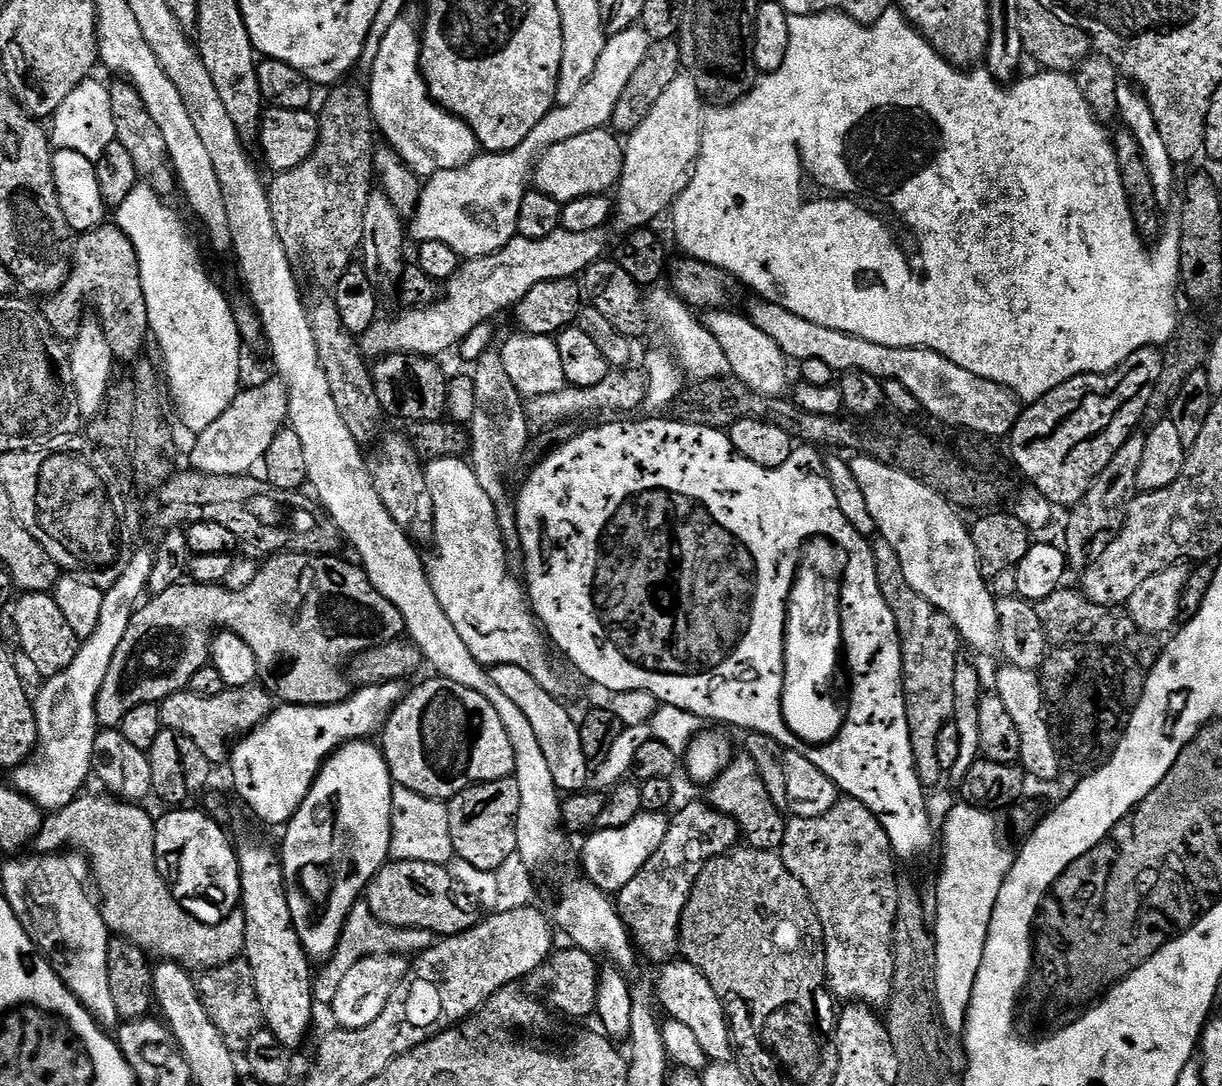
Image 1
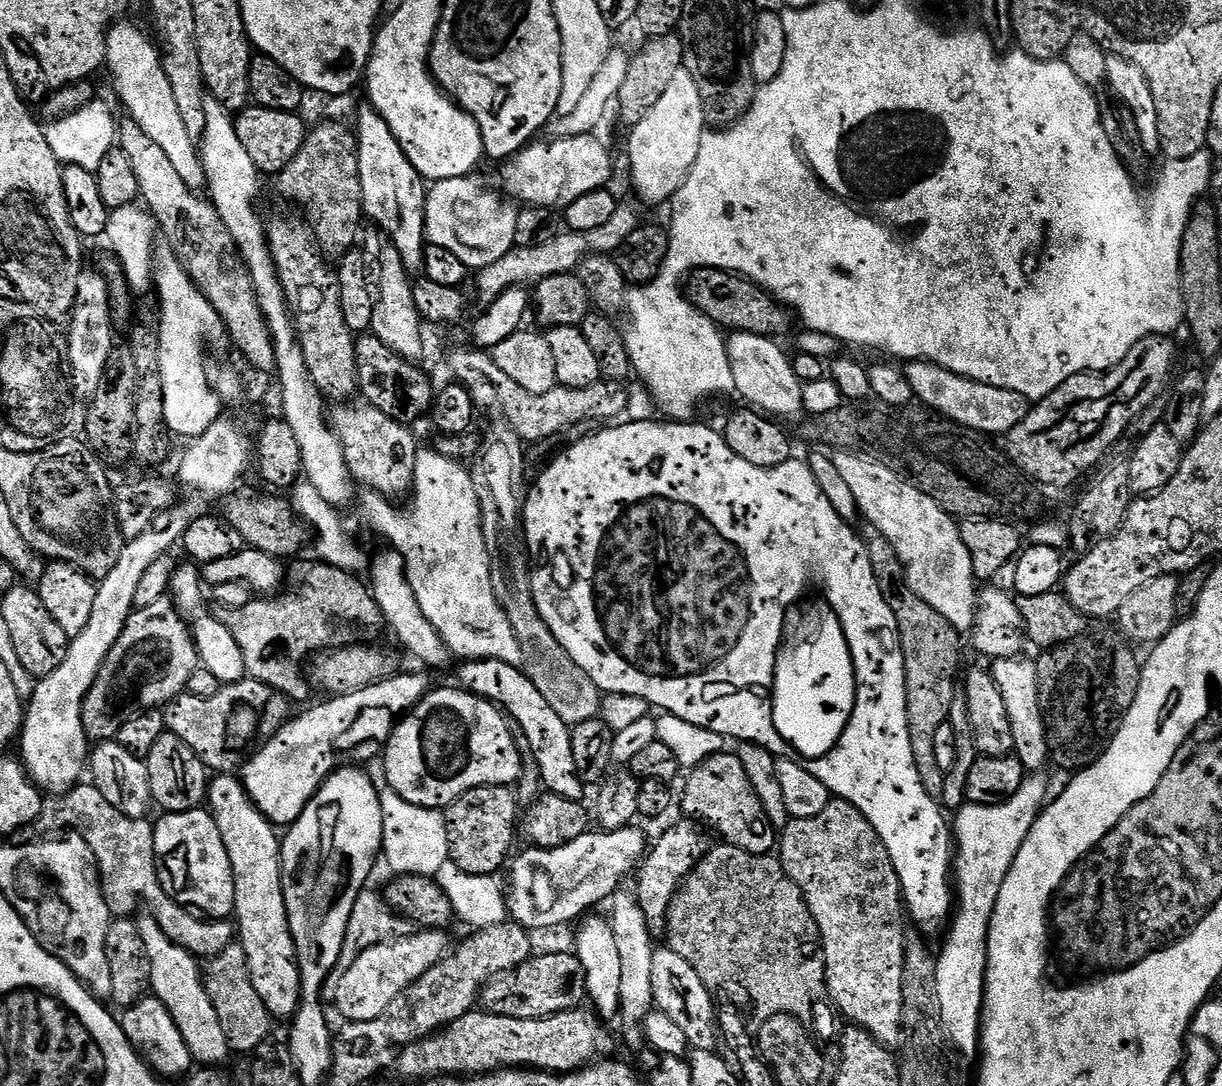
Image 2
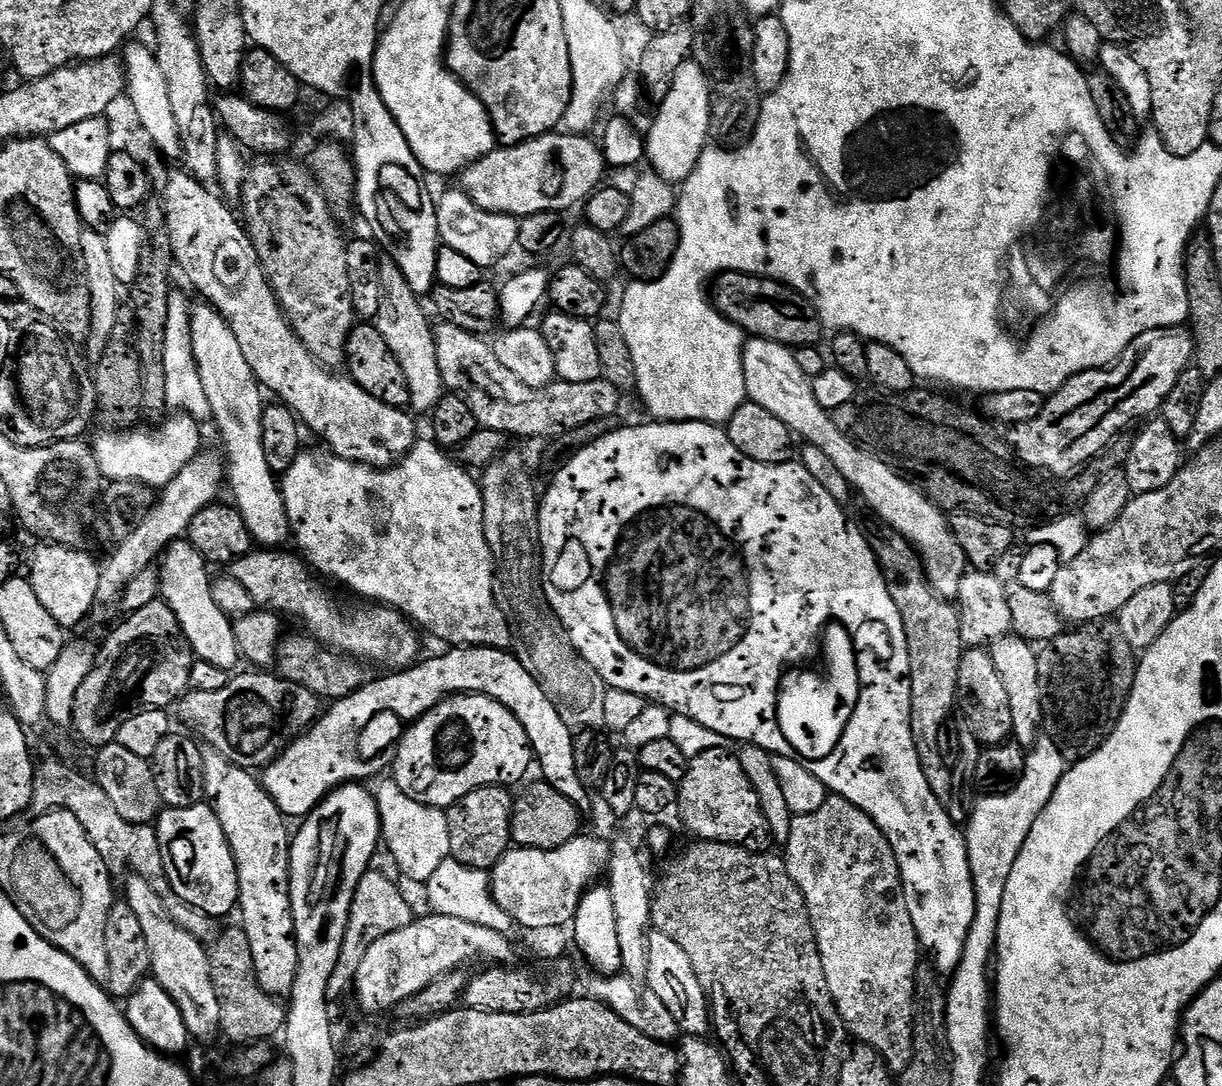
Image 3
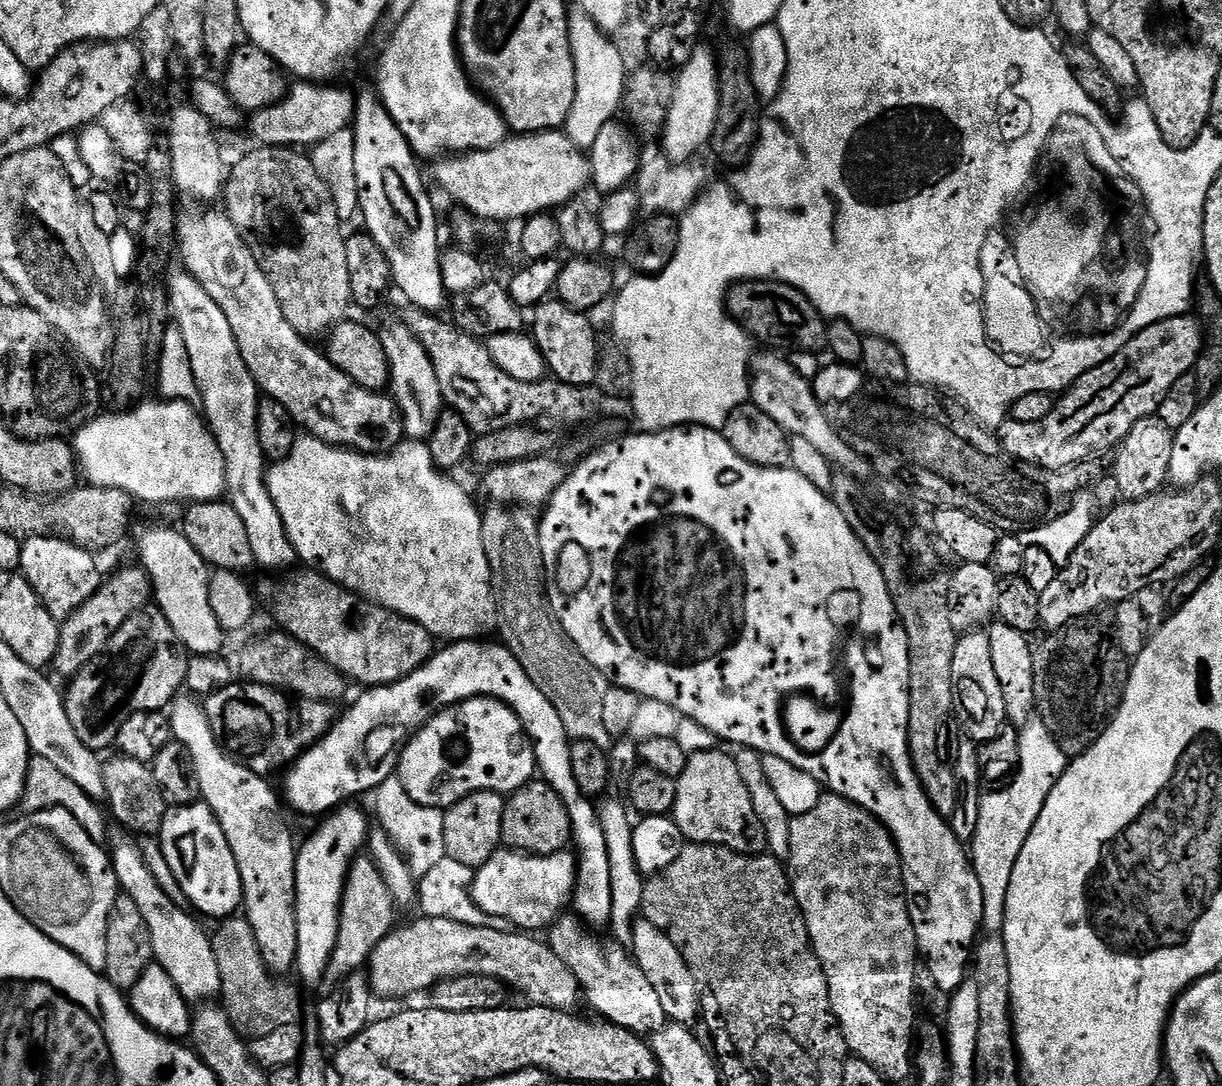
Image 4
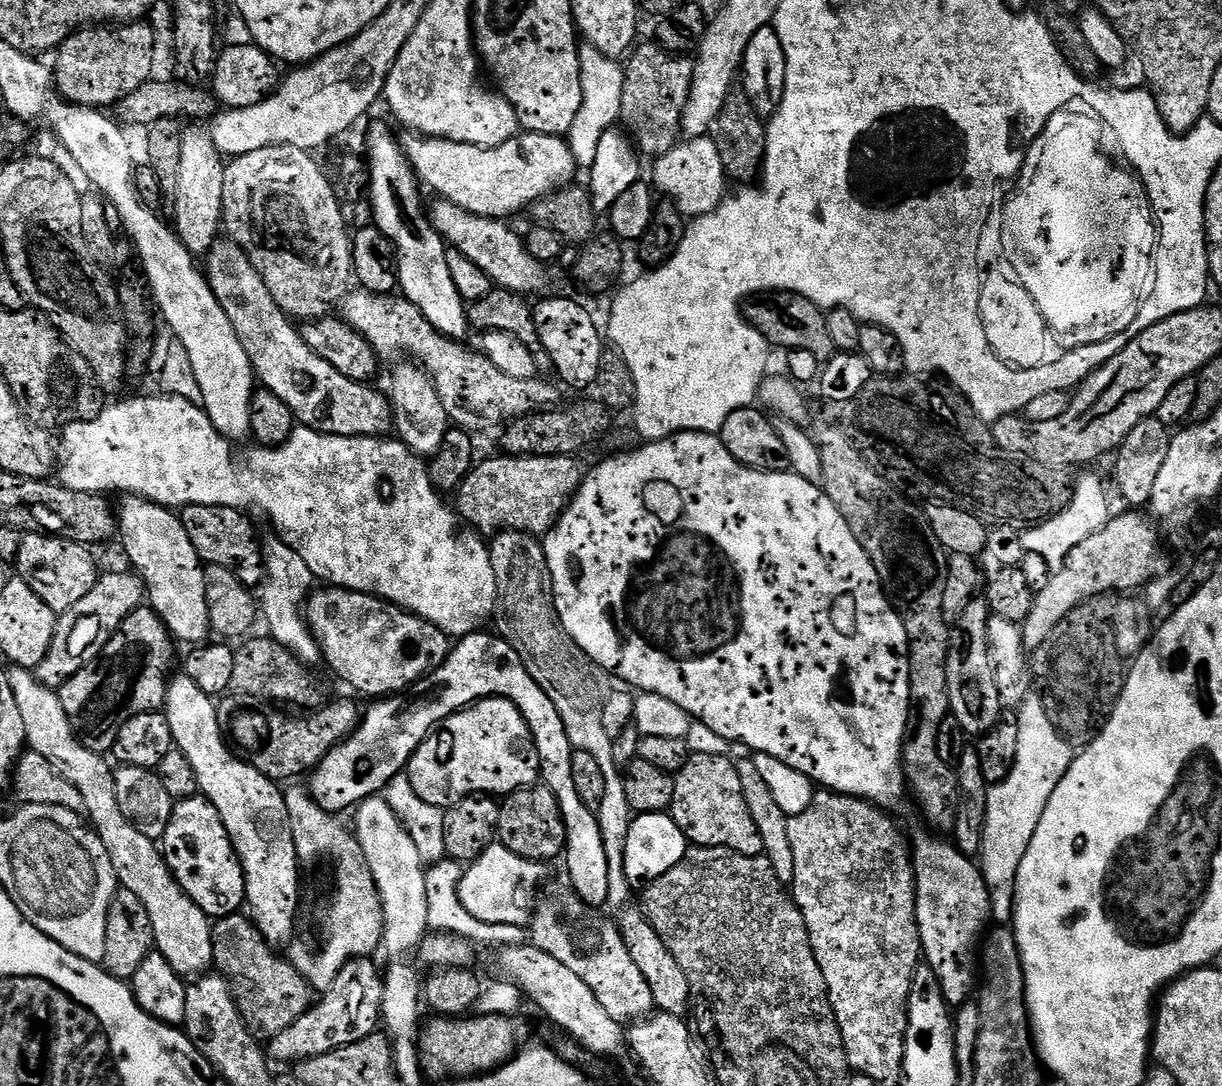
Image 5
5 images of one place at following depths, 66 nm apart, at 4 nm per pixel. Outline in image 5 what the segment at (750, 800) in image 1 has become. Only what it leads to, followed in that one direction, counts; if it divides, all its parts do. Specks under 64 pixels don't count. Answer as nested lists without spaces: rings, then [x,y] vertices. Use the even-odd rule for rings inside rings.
[[[698,753],[688,759],[684,769],[675,773],[675,777],[670,815],[686,839],[701,848],[729,848],[747,856],[763,853],[762,834],[758,832],[754,818],[750,818],[735,759]]]

